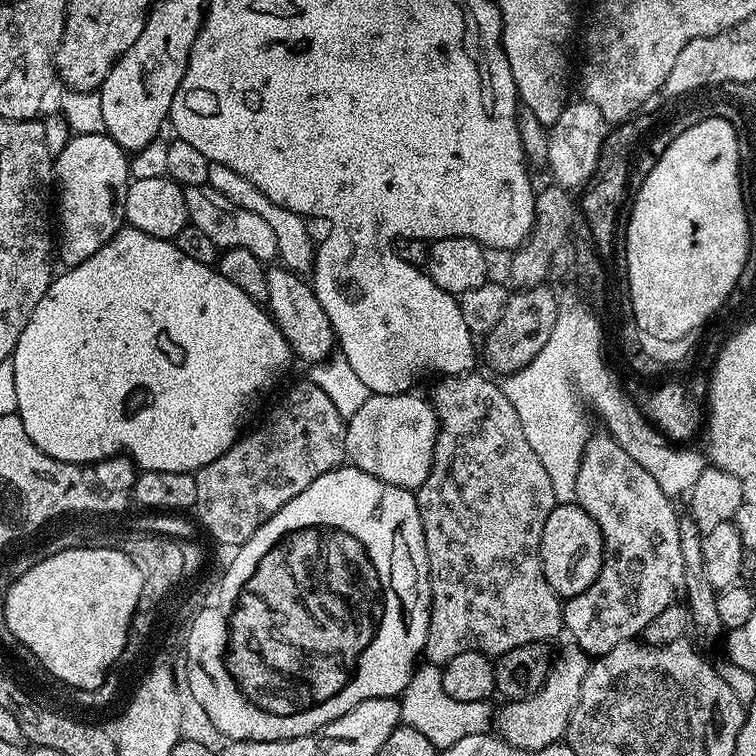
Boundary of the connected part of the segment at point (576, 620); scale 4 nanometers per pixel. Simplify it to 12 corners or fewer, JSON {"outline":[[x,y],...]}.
{"outline":[[589,435],[575,503],[604,539],[562,608],[589,657],[639,637],[684,586],[670,497]]}

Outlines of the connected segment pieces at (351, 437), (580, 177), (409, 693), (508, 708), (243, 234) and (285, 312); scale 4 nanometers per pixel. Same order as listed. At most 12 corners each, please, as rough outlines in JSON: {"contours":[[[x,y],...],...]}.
{"contours":[[[369,395],[347,417],[351,467],[390,486],[426,482],[431,403]],[[590,101],[565,103],[547,129],[547,171],[583,189],[606,121]],[[421,663],[399,697],[400,719],[438,750],[485,734],[488,700],[458,702],[441,669]],[[557,659],[535,696],[505,703],[499,735],[522,750],[561,743],[585,661]],[[207,183],[184,188],[190,223],[217,249],[280,252],[274,230]],[[266,271],[266,307],[308,366],[327,360],[336,331],[303,275]]]}

